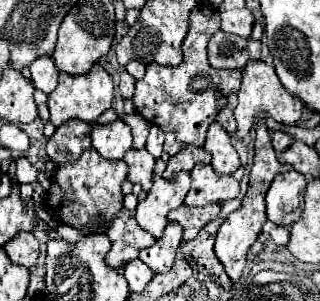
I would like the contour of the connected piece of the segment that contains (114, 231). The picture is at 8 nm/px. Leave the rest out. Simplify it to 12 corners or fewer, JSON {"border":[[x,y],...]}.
{"border":[[135,212],[113,216],[105,234],[111,268],[135,260],[155,238],[141,230]]}

